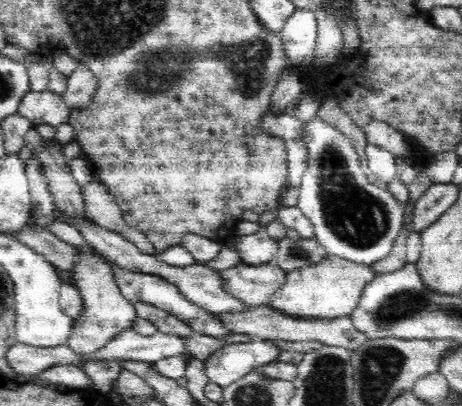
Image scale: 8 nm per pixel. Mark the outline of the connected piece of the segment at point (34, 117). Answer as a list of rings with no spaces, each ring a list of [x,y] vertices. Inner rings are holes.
[[[49,90],[43,92],[31,91],[21,98],[17,113],[25,115],[34,126],[38,124],[51,124],[59,126],[67,124],[69,115],[75,113],[67,106],[62,95]]]

